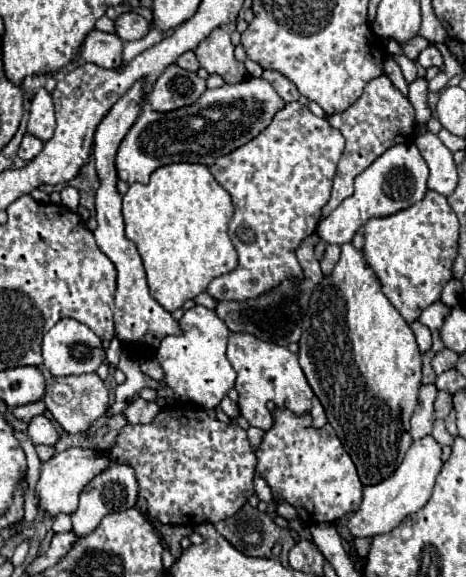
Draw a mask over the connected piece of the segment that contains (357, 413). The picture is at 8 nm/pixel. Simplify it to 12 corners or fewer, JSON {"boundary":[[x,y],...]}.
{"boundary":[[362,252],[314,288],[300,368],[374,486],[412,444],[422,356]]}

